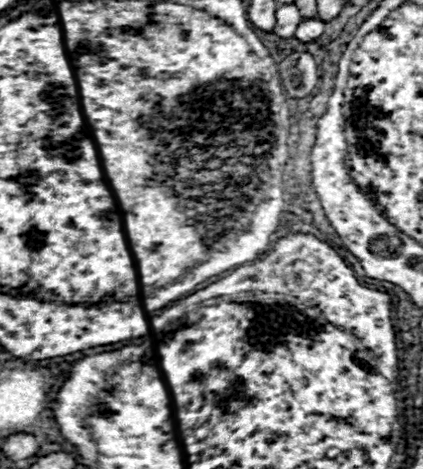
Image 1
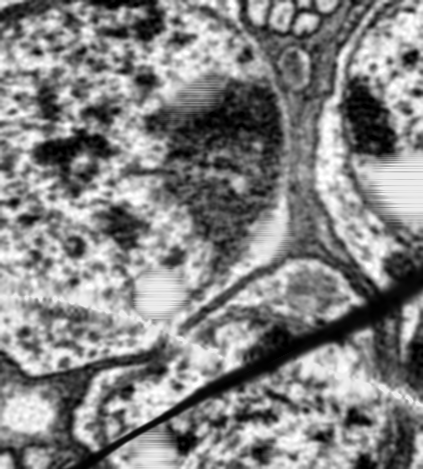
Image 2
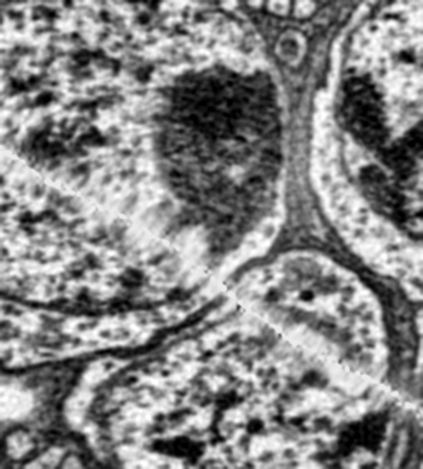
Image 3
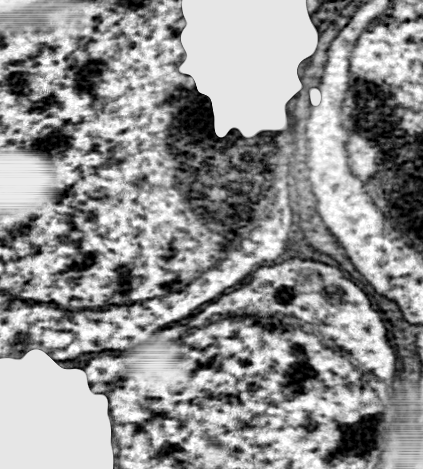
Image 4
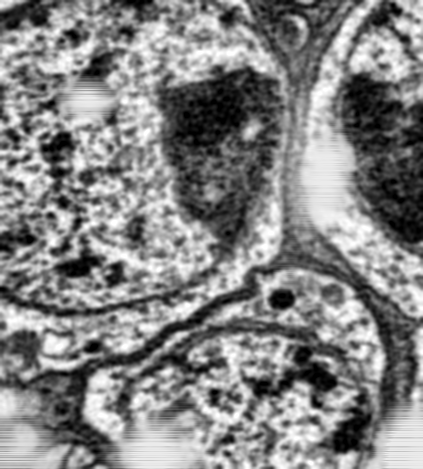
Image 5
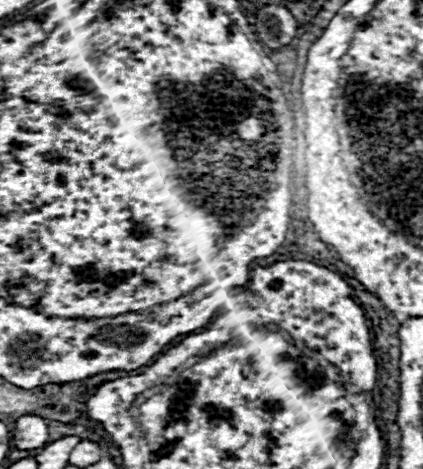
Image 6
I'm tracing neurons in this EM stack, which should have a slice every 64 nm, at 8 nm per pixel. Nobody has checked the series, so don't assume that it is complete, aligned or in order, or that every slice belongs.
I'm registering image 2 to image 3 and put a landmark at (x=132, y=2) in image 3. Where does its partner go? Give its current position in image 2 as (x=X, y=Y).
(x=132, y=11)

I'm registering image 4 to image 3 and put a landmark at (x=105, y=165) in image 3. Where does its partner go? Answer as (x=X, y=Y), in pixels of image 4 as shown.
(x=114, y=165)

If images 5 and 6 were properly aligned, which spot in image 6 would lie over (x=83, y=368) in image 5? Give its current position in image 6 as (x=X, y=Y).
(x=87, y=371)

